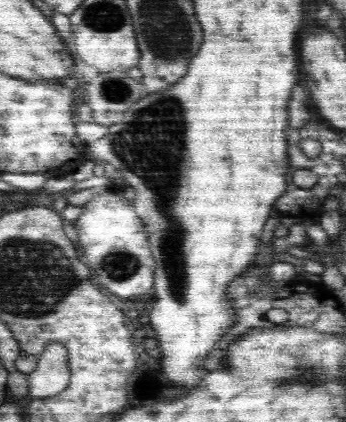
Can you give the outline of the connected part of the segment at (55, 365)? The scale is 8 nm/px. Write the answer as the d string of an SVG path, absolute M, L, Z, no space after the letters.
M56 342L46 344L44 352L39 356L36 370L27 378L29 400L53 397L68 386L70 372L66 352Z

